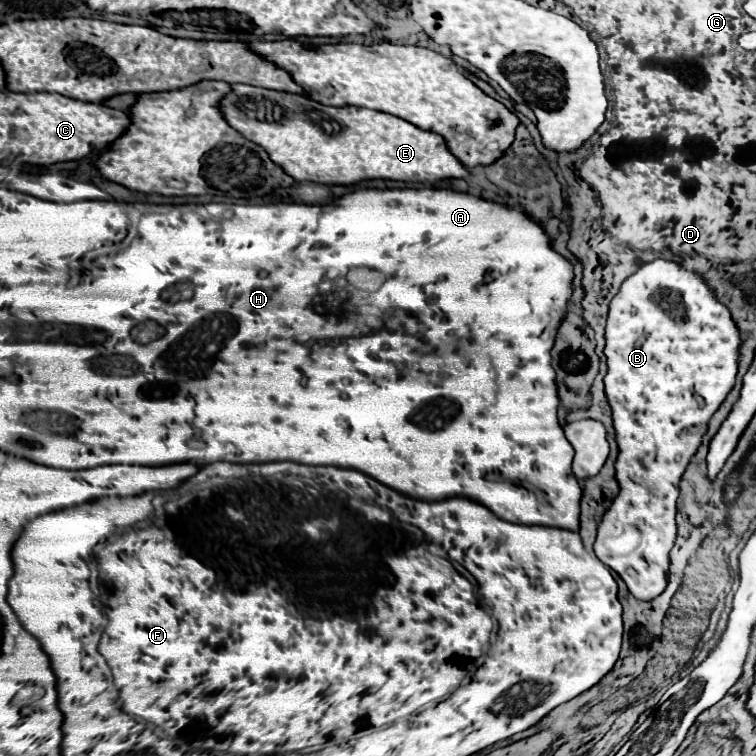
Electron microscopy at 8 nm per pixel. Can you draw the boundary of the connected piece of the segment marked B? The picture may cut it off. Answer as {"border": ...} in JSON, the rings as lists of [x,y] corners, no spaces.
{"border":[[[654,259],[652,263],[642,265],[622,283],[618,295],[610,301],[604,337],[604,355],[608,357],[608,375],[604,377],[604,383],[620,449],[616,459],[620,493],[598,525],[594,551],[604,565],[624,579],[636,599],[650,601],[668,585],[668,553],[676,539],[674,517],[680,477],[688,459],[700,447],[710,417],[734,385],[738,373],[738,347],[742,341],[728,309],[716,299],[704,279],[666,259]]]}

